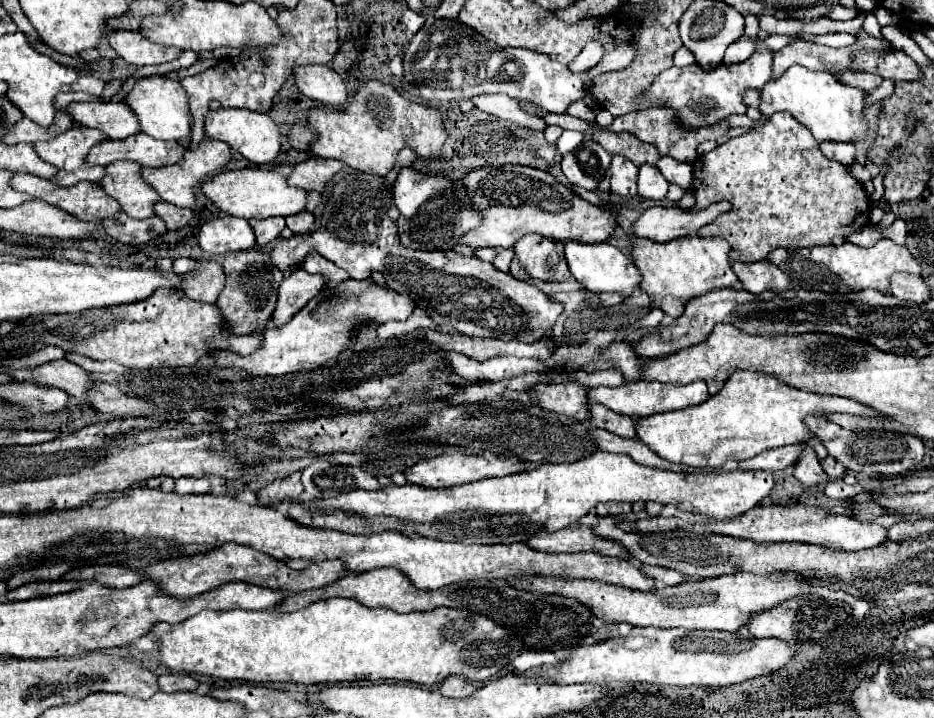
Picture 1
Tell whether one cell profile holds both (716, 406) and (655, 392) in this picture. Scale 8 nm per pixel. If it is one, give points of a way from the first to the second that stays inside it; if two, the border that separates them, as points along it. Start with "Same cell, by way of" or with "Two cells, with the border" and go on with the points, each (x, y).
Two cells, with the border (636, 420), (643, 420), (647, 417), (656, 416), (659, 413), (678, 412), (679, 409), (703, 404), (707, 402), (710, 395)

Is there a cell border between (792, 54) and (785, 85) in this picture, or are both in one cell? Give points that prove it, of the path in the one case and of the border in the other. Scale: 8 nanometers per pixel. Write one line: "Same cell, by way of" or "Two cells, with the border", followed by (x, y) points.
Two cells, with the border (771, 80), (781, 77), (792, 66), (802, 65), (808, 70), (834, 74), (840, 82), (862, 89), (865, 93)

